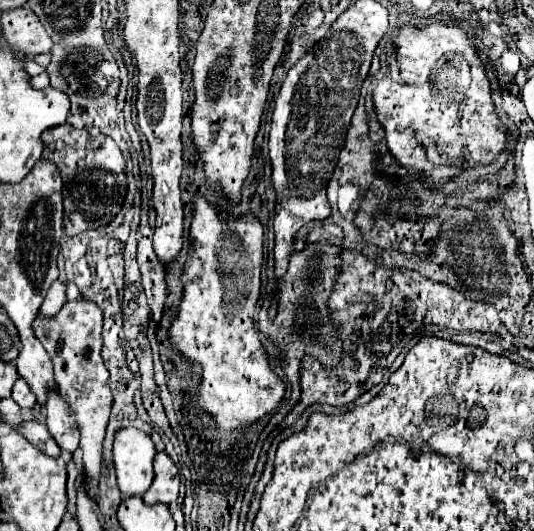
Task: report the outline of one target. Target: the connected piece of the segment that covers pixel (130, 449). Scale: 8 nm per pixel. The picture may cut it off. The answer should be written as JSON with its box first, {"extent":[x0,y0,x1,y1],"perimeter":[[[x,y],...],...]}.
{"extent":[113,427,155,497],"perimeter":[[[123,427],[115,433],[113,465],[117,485],[123,497],[143,495],[153,481],[155,445],[151,437],[135,427]]]}

